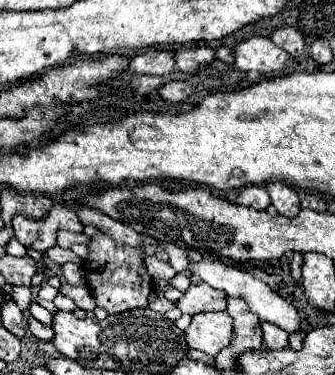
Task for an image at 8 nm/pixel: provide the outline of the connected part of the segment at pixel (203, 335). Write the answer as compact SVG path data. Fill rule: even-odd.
M201 313L191 317L191 325L185 331L185 341L191 349L199 349L209 357L229 347L233 341L233 319L229 313Z

